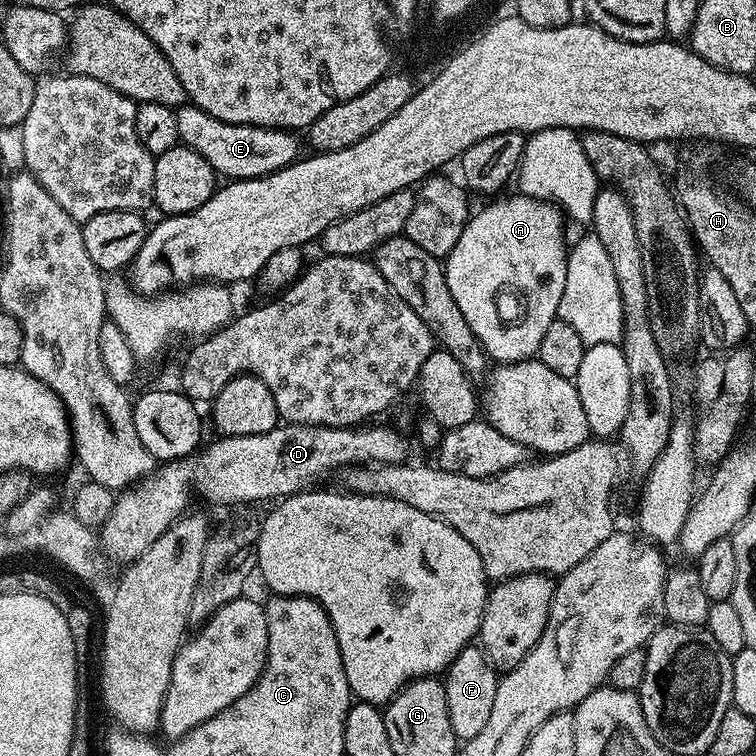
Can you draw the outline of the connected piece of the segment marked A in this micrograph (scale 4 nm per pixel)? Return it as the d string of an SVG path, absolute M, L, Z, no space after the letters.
M513 194L513 196L506 197L505 200L498 200L494 204L488 205L481 212L473 211L465 223L461 237L458 238L458 242L454 243L454 248L443 261L446 286L450 286L450 294L454 294L454 302L458 302L458 310L462 310L462 318L466 318L466 326L470 326L470 330L474 330L489 361L496 364L513 364L519 360L531 360L539 353L542 338L545 336L550 322L557 320L558 304L562 299L563 290L566 289L567 260L570 248L567 243L564 245L564 224L566 225L565 217L555 203Z

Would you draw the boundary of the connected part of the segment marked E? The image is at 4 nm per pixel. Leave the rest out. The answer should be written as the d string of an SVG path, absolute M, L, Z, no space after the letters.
M191 102L183 108L177 108L176 117L180 144L206 158L217 177L227 178L229 181L253 180L259 176L268 176L272 172L282 170L288 164L293 164L301 155L300 144L292 137L295 135L283 128L222 122Z

